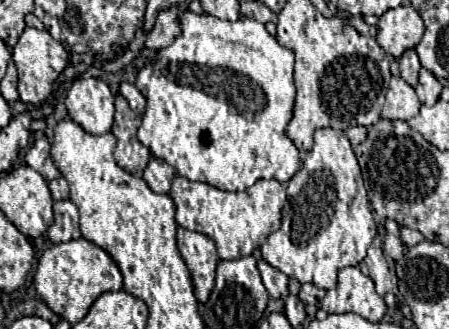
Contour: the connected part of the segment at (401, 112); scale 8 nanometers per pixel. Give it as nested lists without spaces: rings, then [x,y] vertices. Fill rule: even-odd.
[[[391,77],[389,91],[387,91],[387,101],[383,105],[383,119],[401,119],[407,121],[417,115],[421,103],[417,99],[417,93],[411,85],[407,85],[401,77]]]

